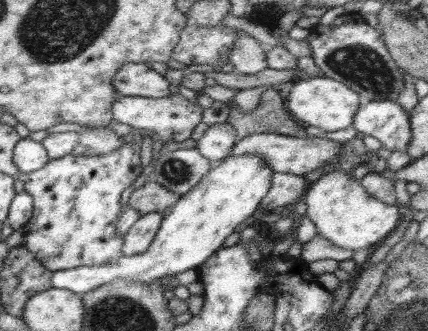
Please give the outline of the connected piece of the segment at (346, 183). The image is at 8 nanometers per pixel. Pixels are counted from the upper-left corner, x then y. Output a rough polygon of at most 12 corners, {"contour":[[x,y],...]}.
{"contour":[[343,169],[310,179],[319,235],[374,250],[403,219]]}

